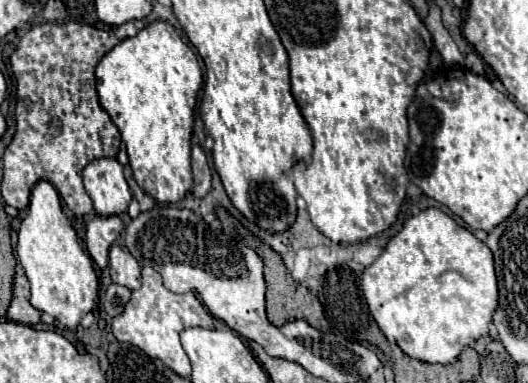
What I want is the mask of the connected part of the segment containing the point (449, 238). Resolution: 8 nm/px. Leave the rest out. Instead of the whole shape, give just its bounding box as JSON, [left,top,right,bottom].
[361,209,499,365]

